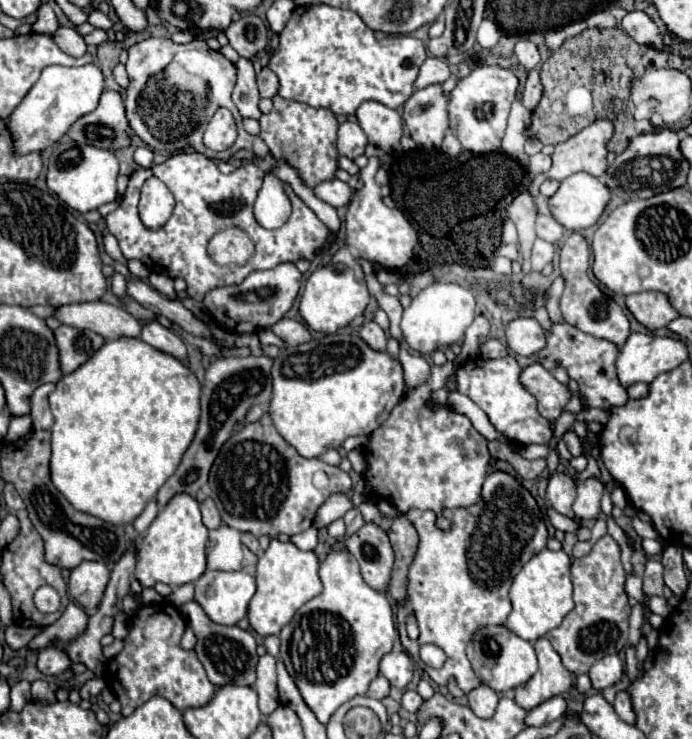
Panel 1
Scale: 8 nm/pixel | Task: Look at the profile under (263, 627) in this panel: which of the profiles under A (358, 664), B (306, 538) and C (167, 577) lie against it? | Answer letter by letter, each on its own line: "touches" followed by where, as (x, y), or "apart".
A: touches (307, 600)
B: touches (298, 546)
C: apart

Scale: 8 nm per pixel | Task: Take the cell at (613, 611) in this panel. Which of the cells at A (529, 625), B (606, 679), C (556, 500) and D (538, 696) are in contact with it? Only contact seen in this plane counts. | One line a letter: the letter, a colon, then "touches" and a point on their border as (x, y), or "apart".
A: touches (571, 597)
B: touches (602, 658)
C: apart
D: touches (559, 655)

